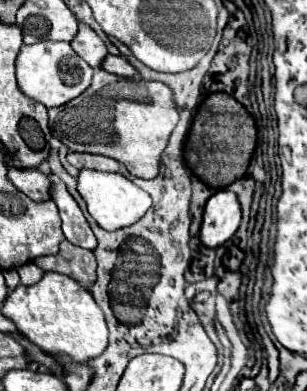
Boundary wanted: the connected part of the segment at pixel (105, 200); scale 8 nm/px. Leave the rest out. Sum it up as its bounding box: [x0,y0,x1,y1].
[77,170,151,230]

